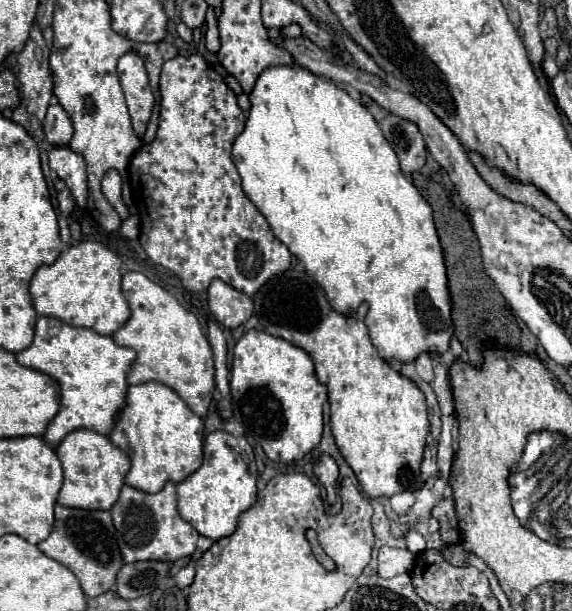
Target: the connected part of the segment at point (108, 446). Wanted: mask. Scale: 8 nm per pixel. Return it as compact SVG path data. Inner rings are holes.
M92 430L70 432L56 448L56 454L64 468L64 484L58 494L58 502L70 508L86 510L110 510L118 500L124 476L128 474L128 456L120 452L106 436Z

